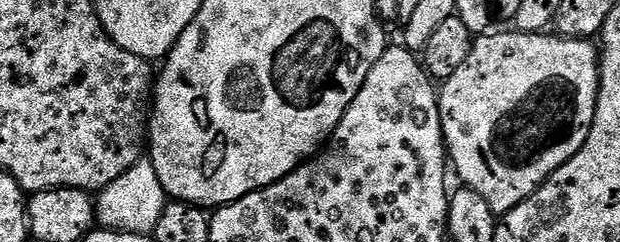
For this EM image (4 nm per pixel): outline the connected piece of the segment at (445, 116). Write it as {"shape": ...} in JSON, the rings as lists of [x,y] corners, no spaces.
{"shape":[[[509,29],[478,34],[467,61],[439,87],[441,132],[445,134],[448,162],[452,170],[453,167],[457,170],[460,182],[479,193],[498,217],[527,201],[555,169],[583,149],[595,121],[601,84],[599,51],[590,40],[567,39],[556,33],[524,35],[516,29],[505,30]]]}

